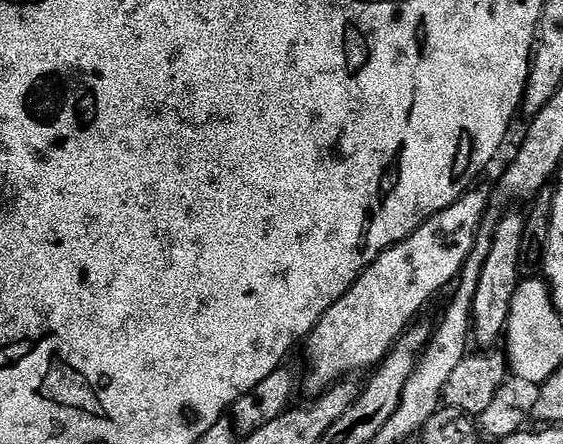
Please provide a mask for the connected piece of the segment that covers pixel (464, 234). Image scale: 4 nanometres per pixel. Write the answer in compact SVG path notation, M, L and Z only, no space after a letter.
M476 191L465 192L446 210L431 216L417 232L410 234L402 243L387 248L357 278L352 289L342 298L338 298L338 302L334 302L330 310L326 310L326 314L318 321L306 341L308 373L302 376L303 387L305 384L312 394L319 394L328 391L333 384L339 384L341 380L356 374L352 372L360 372L363 368L375 369L388 357L388 351L396 345L398 337L404 335L419 317L416 315L427 306L428 299L459 277L466 258L470 258L474 250L481 228L486 224L484 215L488 212L488 196L484 192Z

